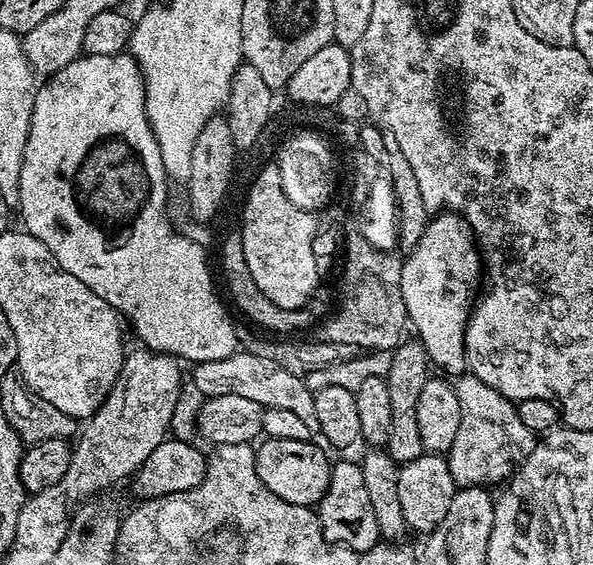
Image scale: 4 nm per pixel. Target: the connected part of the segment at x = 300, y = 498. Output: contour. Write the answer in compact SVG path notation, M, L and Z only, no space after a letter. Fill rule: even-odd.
M265 438L256 447L255 472L259 472L259 480L263 480L263 484L271 488L275 496L279 496L279 500L287 500L287 504L313 508L327 492L331 458L328 458L315 442Z

